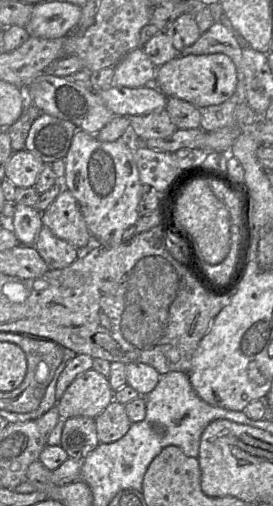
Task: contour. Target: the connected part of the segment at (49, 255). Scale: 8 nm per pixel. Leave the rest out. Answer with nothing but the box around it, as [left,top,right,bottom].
[34,226,80,270]

